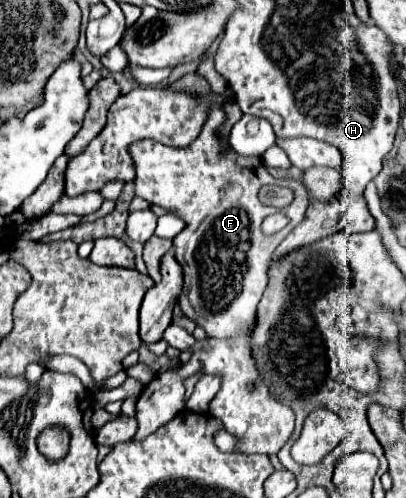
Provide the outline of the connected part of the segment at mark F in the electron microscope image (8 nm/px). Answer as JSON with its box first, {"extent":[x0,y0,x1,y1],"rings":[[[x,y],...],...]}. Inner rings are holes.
{"extent":[129,74,309,340],"rings":[[[183,74],[179,80],[171,82],[169,88],[207,98],[207,120],[197,140],[187,148],[167,148],[151,139],[139,140],[129,146],[135,164],[135,196],[165,208],[169,214],[185,222],[185,228],[173,238],[175,258],[181,264],[183,274],[189,278],[189,286],[187,278],[183,278],[179,308],[193,322],[199,316],[201,320],[197,324],[209,338],[229,340],[253,322],[257,304],[265,290],[271,256],[281,240],[303,220],[309,206],[309,194],[299,180],[277,180],[267,172],[261,158],[241,156],[233,150],[229,140],[221,134],[227,114],[223,112],[223,106],[213,100],[211,86],[201,74]],[[263,184],[291,188],[295,196],[293,202],[285,208],[263,206],[257,198]],[[275,212],[289,216],[289,224],[277,234],[261,234],[259,226],[263,218]]]}

